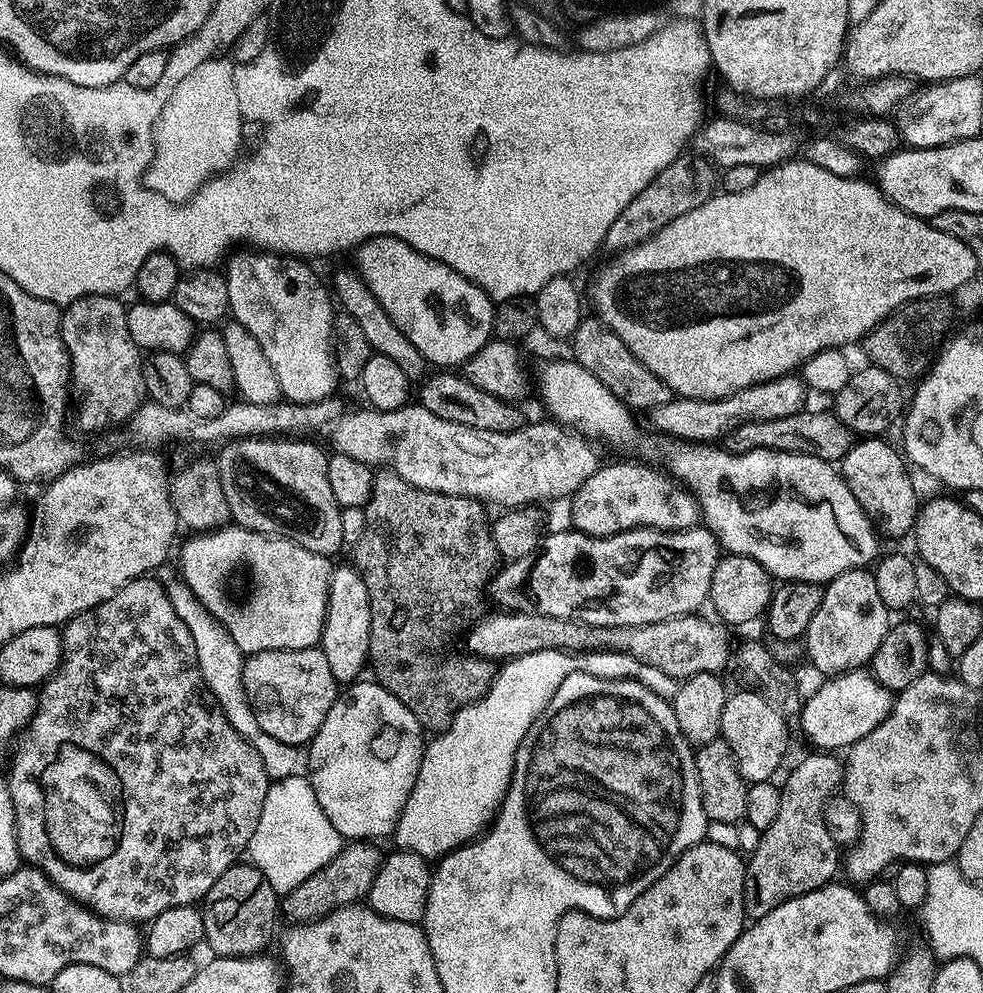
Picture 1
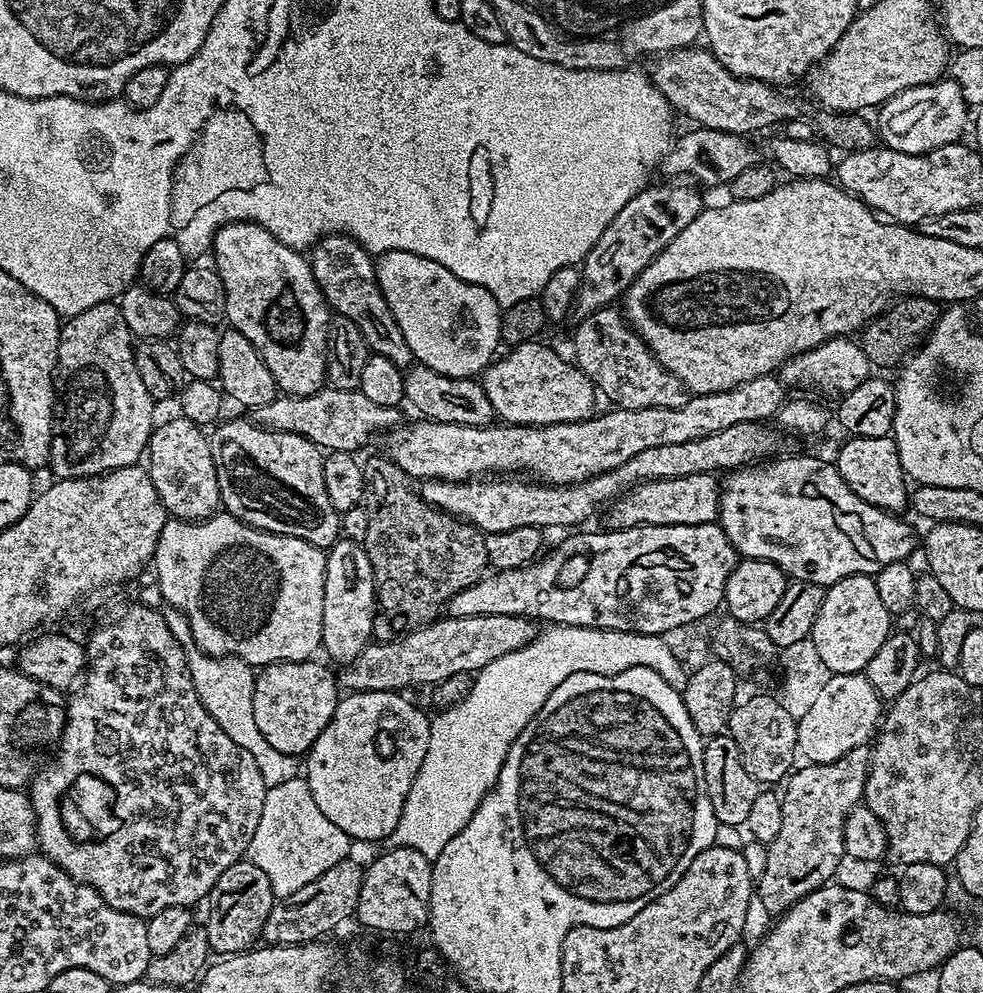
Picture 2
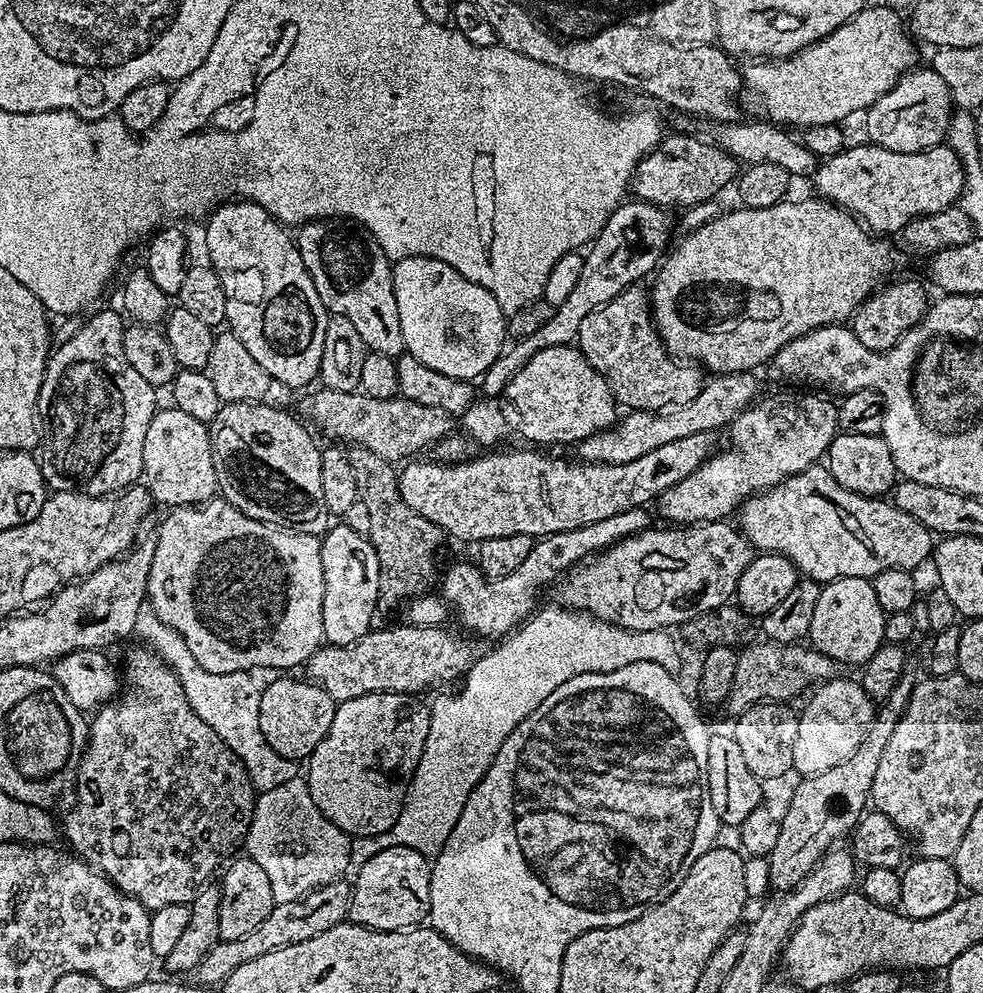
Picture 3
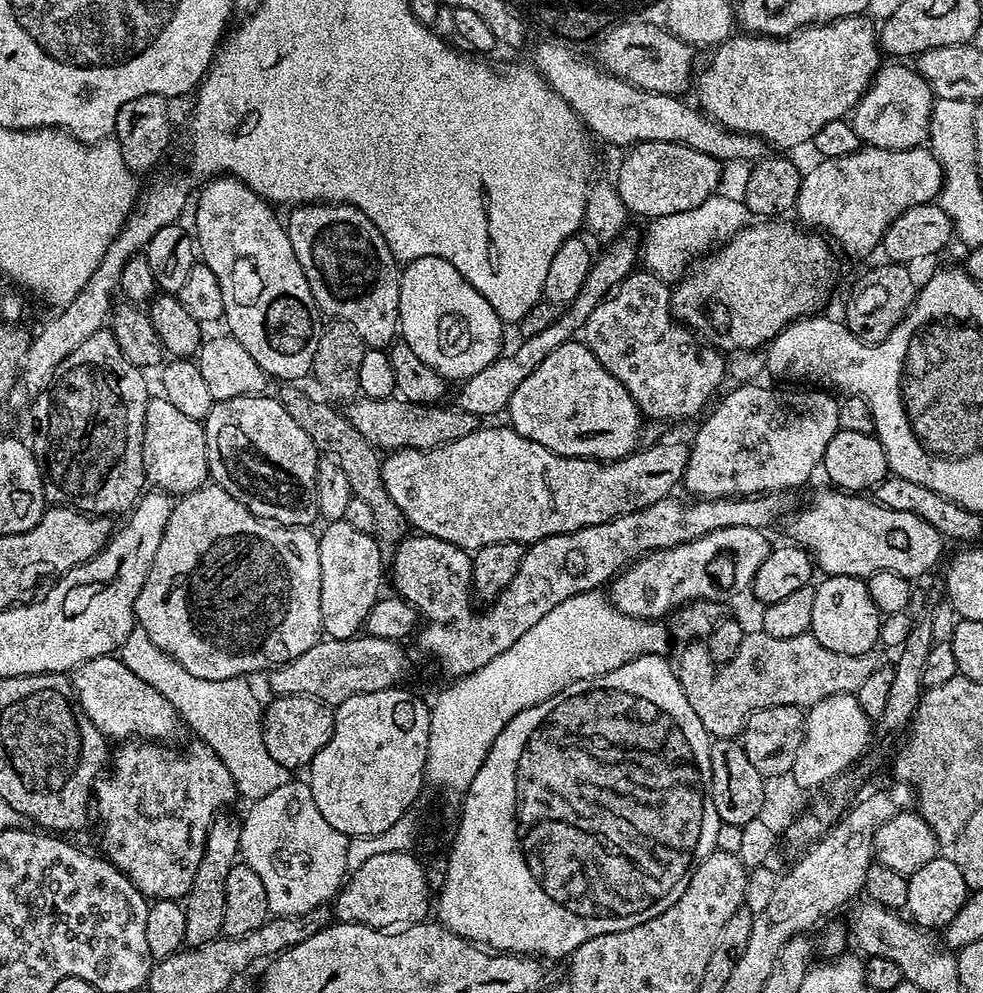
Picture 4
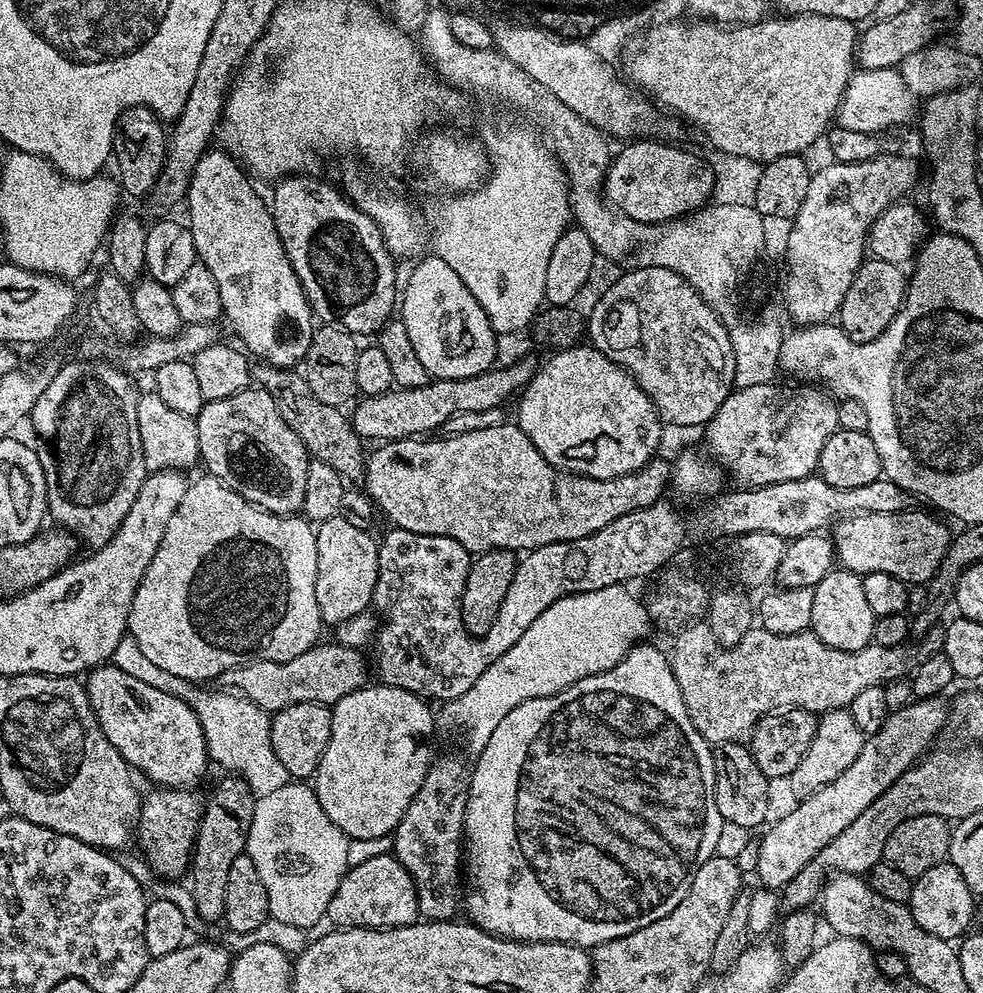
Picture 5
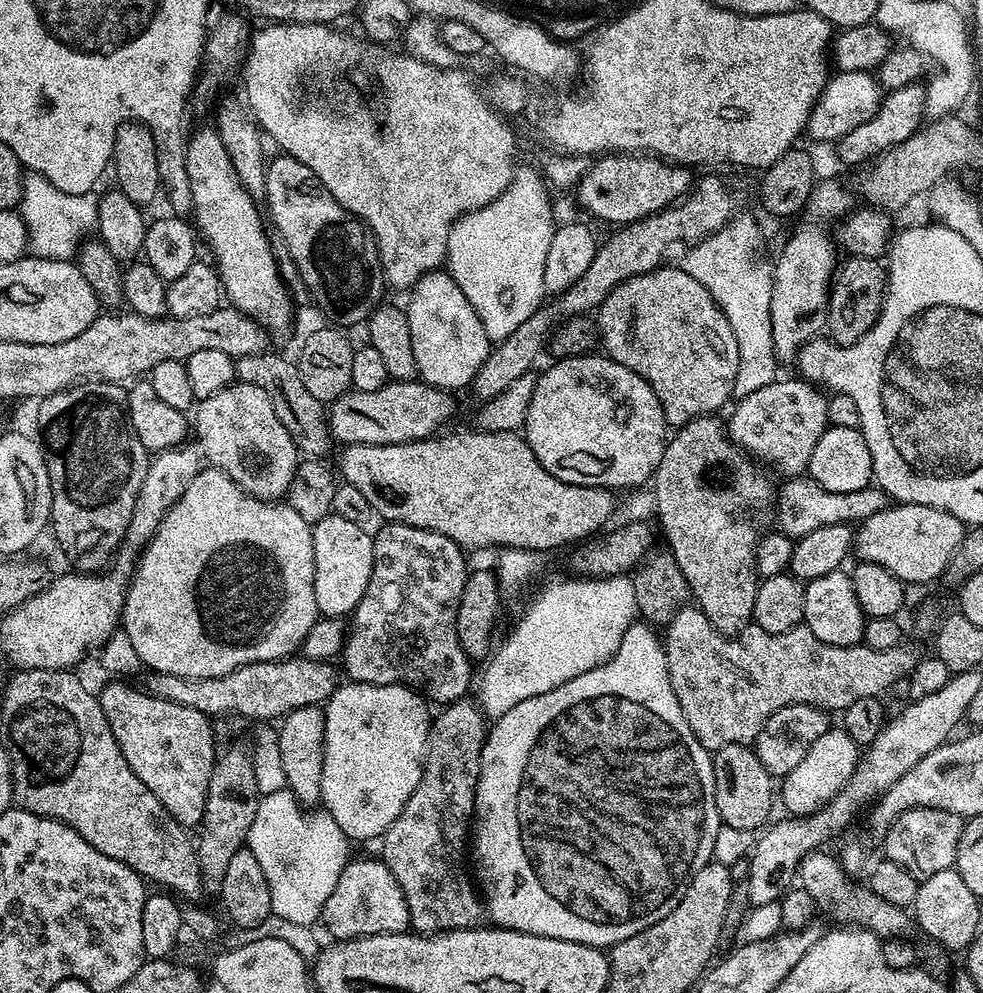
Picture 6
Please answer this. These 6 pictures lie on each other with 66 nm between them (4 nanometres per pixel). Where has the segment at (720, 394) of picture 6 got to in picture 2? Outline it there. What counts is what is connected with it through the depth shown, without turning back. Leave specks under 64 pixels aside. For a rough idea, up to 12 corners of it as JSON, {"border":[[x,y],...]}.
{"border":[[616,306],[579,321],[576,367],[616,408],[685,404],[688,389]]}

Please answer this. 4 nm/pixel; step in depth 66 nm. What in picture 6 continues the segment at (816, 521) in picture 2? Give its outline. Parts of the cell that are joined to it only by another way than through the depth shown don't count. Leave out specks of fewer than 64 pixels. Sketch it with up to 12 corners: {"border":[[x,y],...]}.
{"border":[[896,502],[855,529],[861,561],[905,584],[943,577],[965,531]]}

